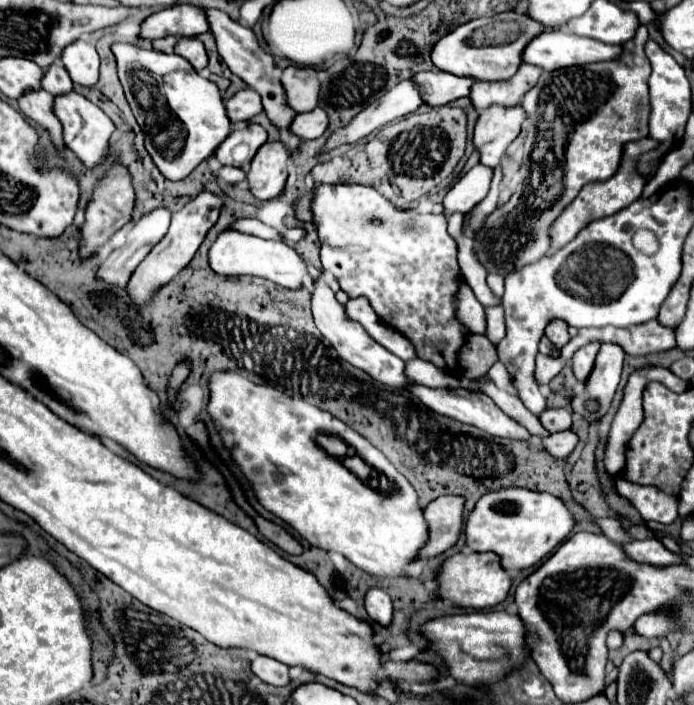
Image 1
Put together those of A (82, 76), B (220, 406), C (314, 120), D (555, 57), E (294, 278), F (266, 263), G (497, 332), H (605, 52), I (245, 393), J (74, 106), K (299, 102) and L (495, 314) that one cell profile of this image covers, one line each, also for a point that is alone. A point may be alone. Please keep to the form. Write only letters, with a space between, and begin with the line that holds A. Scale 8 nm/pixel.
A
B I
C
D H
E F
G L
J
K

